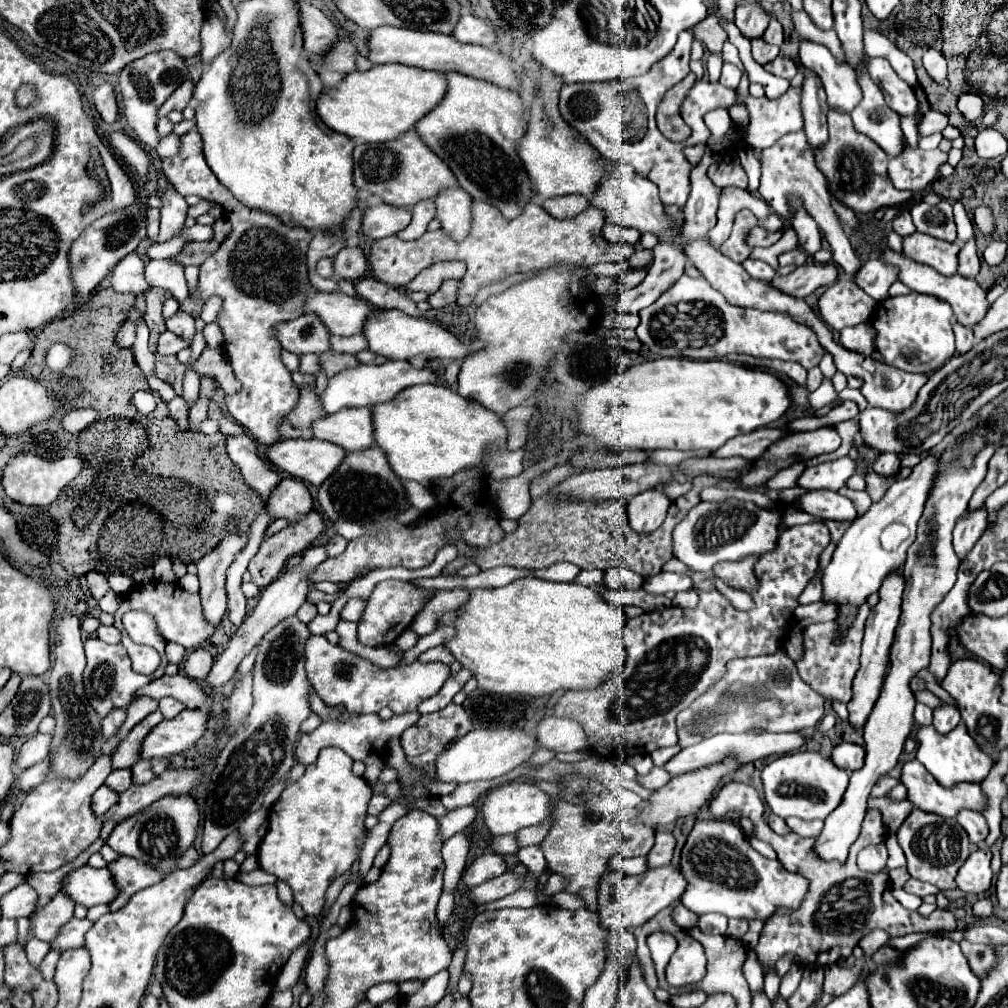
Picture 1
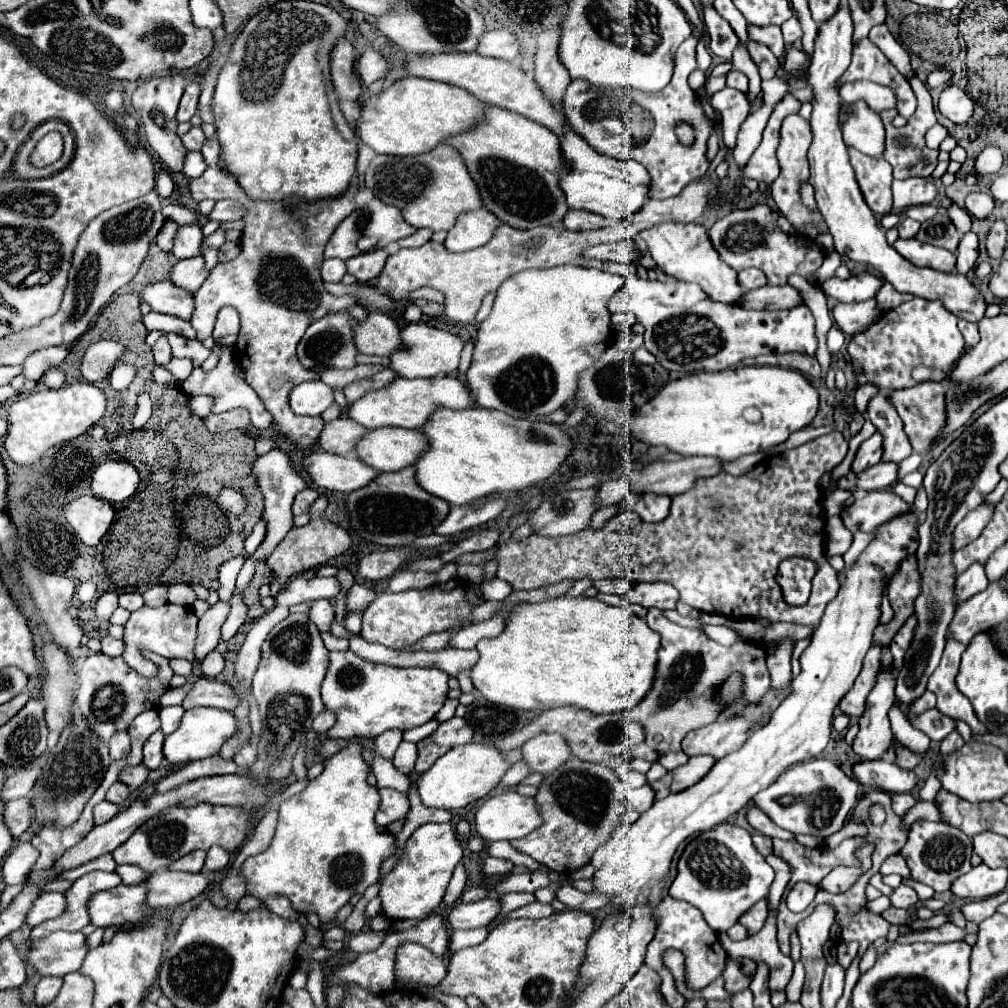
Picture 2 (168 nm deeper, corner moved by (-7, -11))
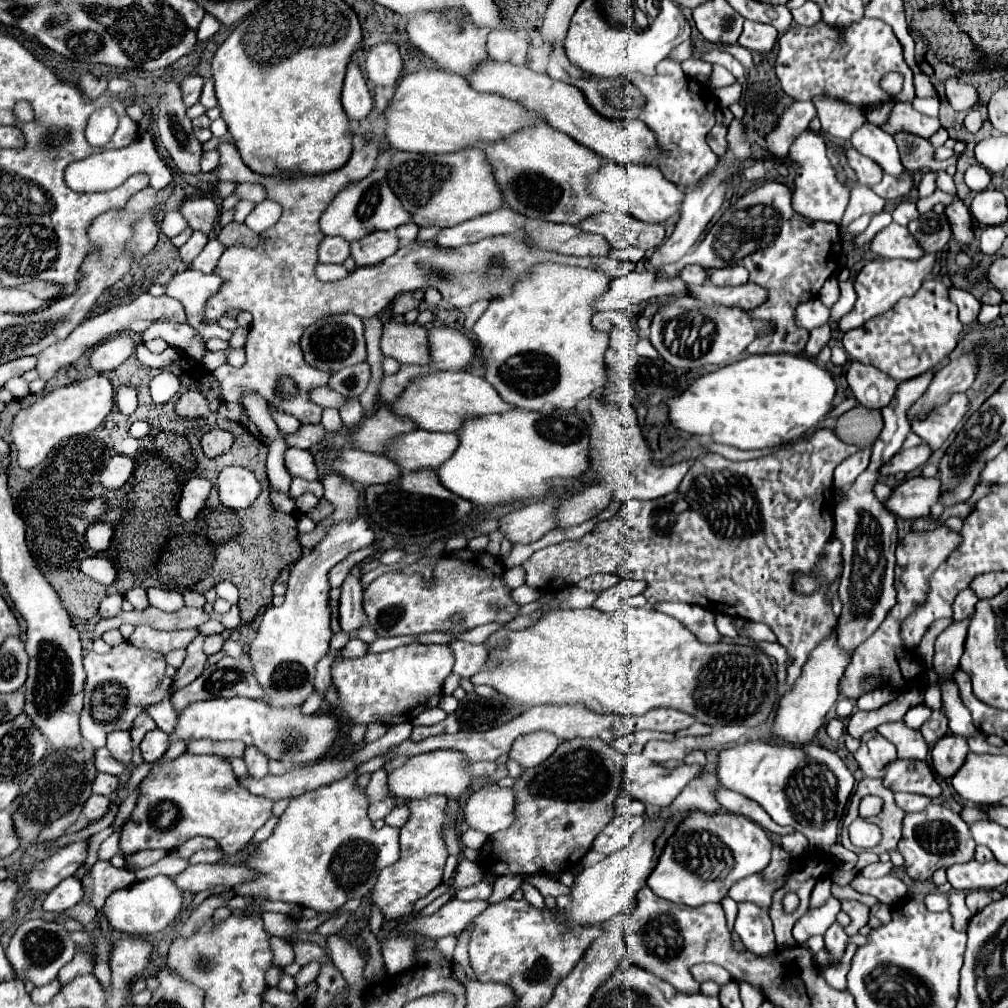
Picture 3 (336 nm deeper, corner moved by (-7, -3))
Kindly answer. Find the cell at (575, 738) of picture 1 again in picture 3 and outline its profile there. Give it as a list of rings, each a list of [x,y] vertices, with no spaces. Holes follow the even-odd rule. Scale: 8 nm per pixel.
[[[534,731],[528,735],[522,735],[514,741],[510,749],[510,759],[518,761],[522,767],[536,767],[542,761],[546,761],[556,749],[560,741],[554,733],[550,731]]]

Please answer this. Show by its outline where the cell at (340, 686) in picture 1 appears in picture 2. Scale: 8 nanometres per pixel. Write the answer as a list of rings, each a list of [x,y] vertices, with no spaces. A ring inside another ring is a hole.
[[[352,651],[330,653],[328,673],[322,683],[322,701],[336,713],[336,723],[328,731],[330,739],[376,737],[384,731],[406,731],[436,717],[448,695],[448,673],[422,667],[392,667],[368,663]]]

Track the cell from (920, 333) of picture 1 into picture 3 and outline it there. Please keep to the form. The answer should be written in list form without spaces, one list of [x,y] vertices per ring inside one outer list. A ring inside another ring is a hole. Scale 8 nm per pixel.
[[[934,277],[926,279],[912,297],[900,299],[886,313],[846,331],[842,345],[858,363],[872,365],[896,381],[908,381],[910,377],[934,369],[944,357],[948,357],[958,345],[960,331],[962,323],[958,321],[956,305],[948,297],[948,283]]]

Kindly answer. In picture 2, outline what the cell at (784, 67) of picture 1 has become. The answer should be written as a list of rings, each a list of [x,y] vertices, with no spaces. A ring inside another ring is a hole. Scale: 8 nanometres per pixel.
[[[746,41],[746,51],[750,59],[756,63],[762,79],[772,79],[776,75],[780,61],[774,57],[774,53],[770,53],[770,49],[766,49],[766,45],[758,45],[756,41]]]

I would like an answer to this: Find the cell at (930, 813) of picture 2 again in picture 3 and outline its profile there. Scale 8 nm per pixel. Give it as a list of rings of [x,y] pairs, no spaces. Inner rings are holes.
[[[966,803],[960,815],[962,815],[962,819],[964,819],[966,823],[972,823],[974,819],[986,819],[986,817],[980,813],[980,809],[978,809],[974,803]]]

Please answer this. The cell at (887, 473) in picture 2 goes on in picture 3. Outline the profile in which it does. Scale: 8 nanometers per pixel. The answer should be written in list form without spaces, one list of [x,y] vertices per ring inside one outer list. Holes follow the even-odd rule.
[[[924,443],[918,447],[912,447],[912,449],[902,449],[886,465],[880,467],[880,475],[896,475],[900,471],[910,473],[910,471],[922,467],[930,455],[932,455],[932,449]]]

